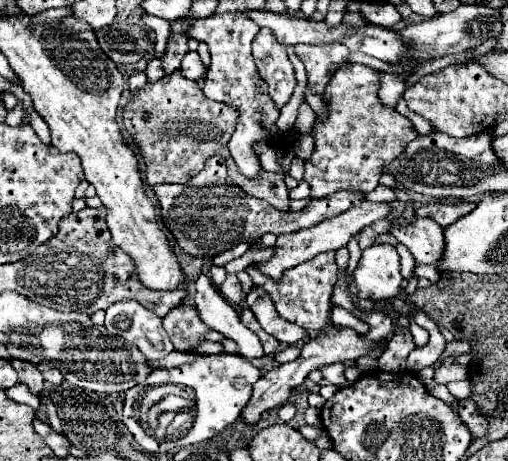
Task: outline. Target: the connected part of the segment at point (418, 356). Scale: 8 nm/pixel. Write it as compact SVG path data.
M417 311L415 323L419 323L419 325L429 333L429 343L427 343L425 347L413 349L413 351L409 353L409 357L407 357L407 369L417 373L417 371L421 371L421 369L433 365L433 363L439 359L439 355L443 353L447 341L445 341L445 337L441 335L437 323L435 323L427 313Z

